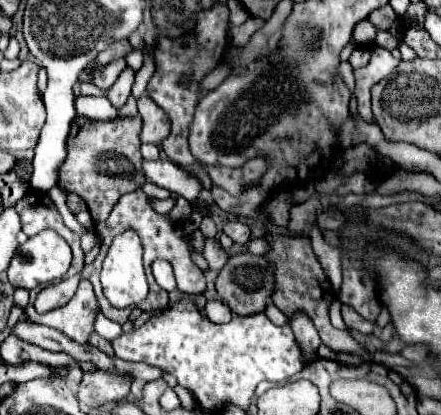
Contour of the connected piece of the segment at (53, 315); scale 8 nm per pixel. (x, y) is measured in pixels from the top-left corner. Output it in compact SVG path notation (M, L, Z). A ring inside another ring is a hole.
M81 279L77 293L73 295L73 299L53 311L47 313L37 313L34 308L34 300L39 292L39 289L34 289L30 292L29 307L27 307L27 315L41 325L49 325L53 329L63 331L67 337L85 343L87 335L91 333L93 321L95 321L95 313L99 309L93 287L87 279Z

